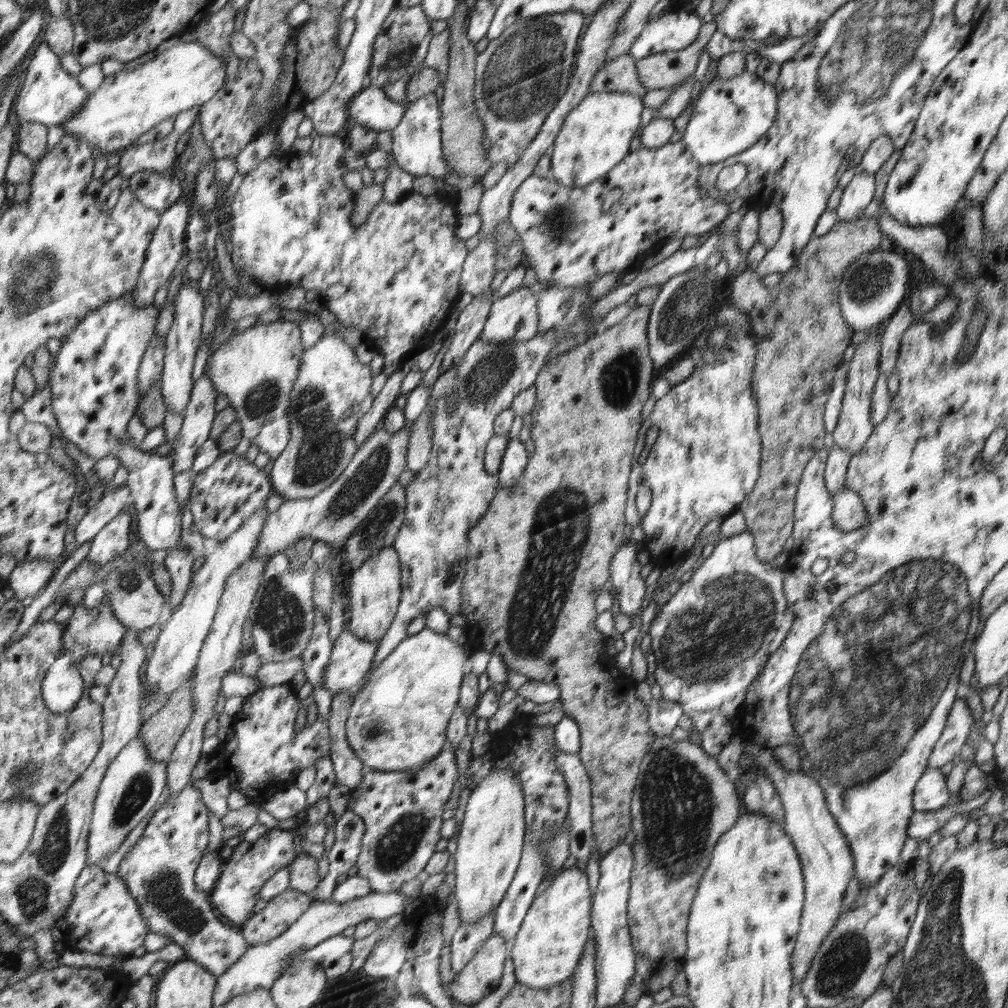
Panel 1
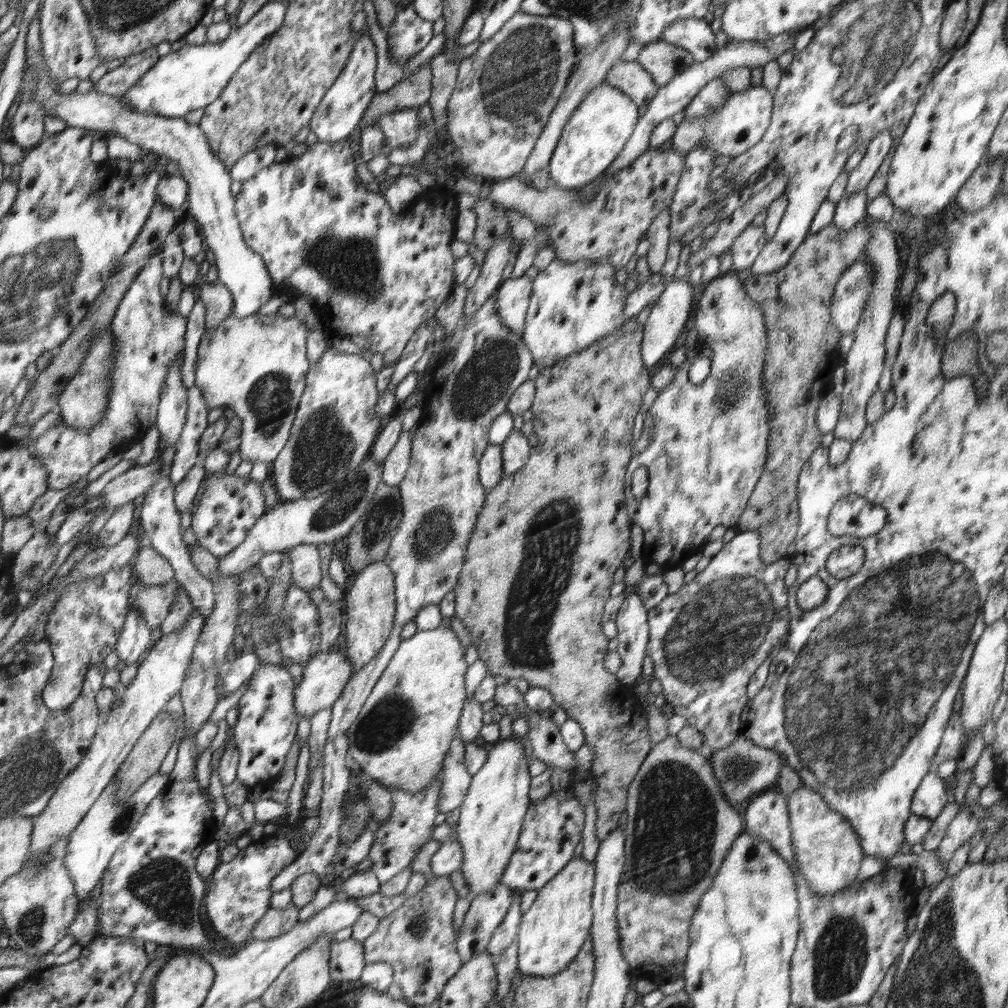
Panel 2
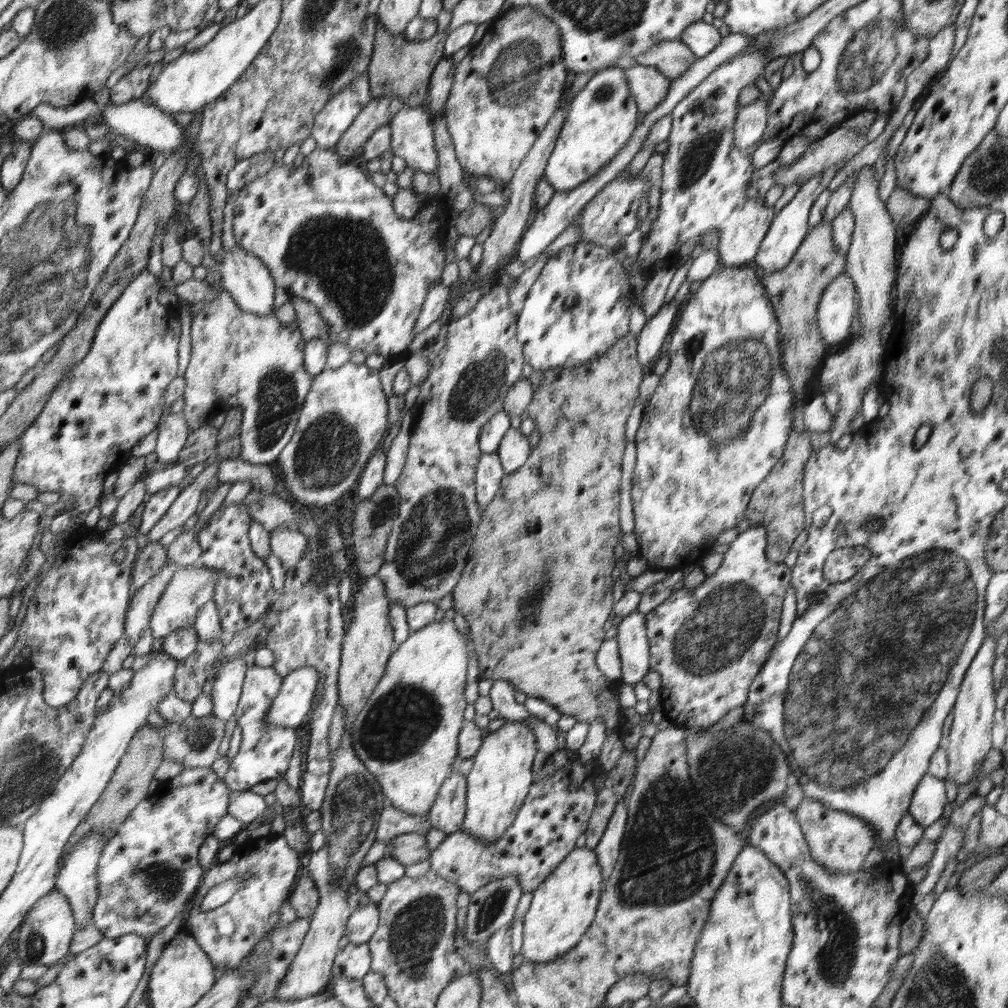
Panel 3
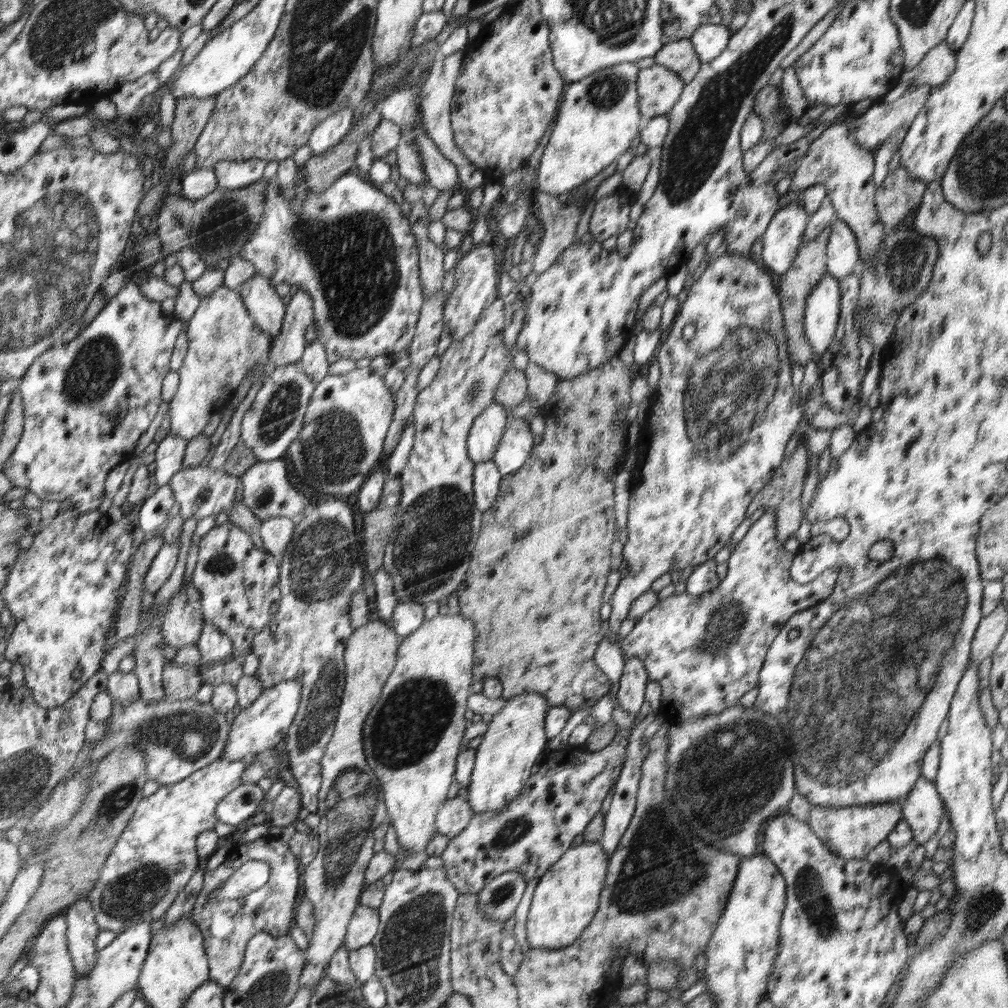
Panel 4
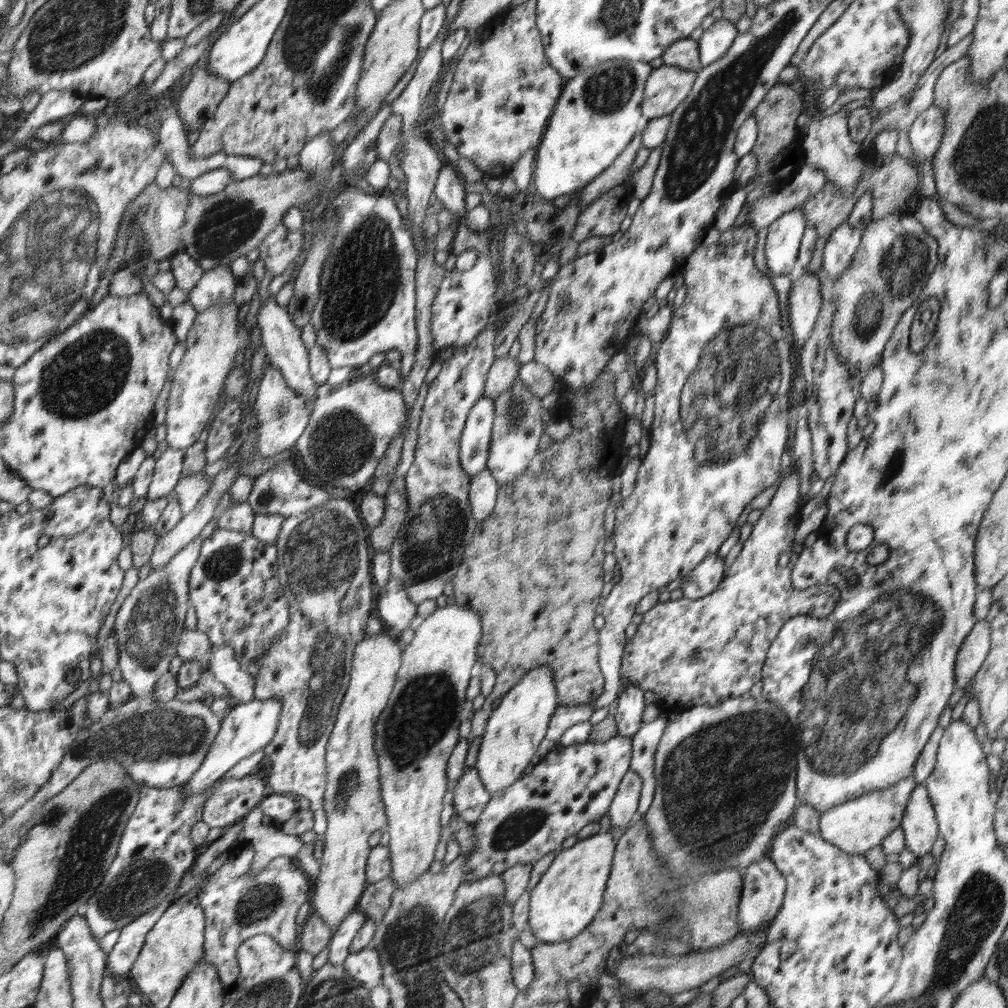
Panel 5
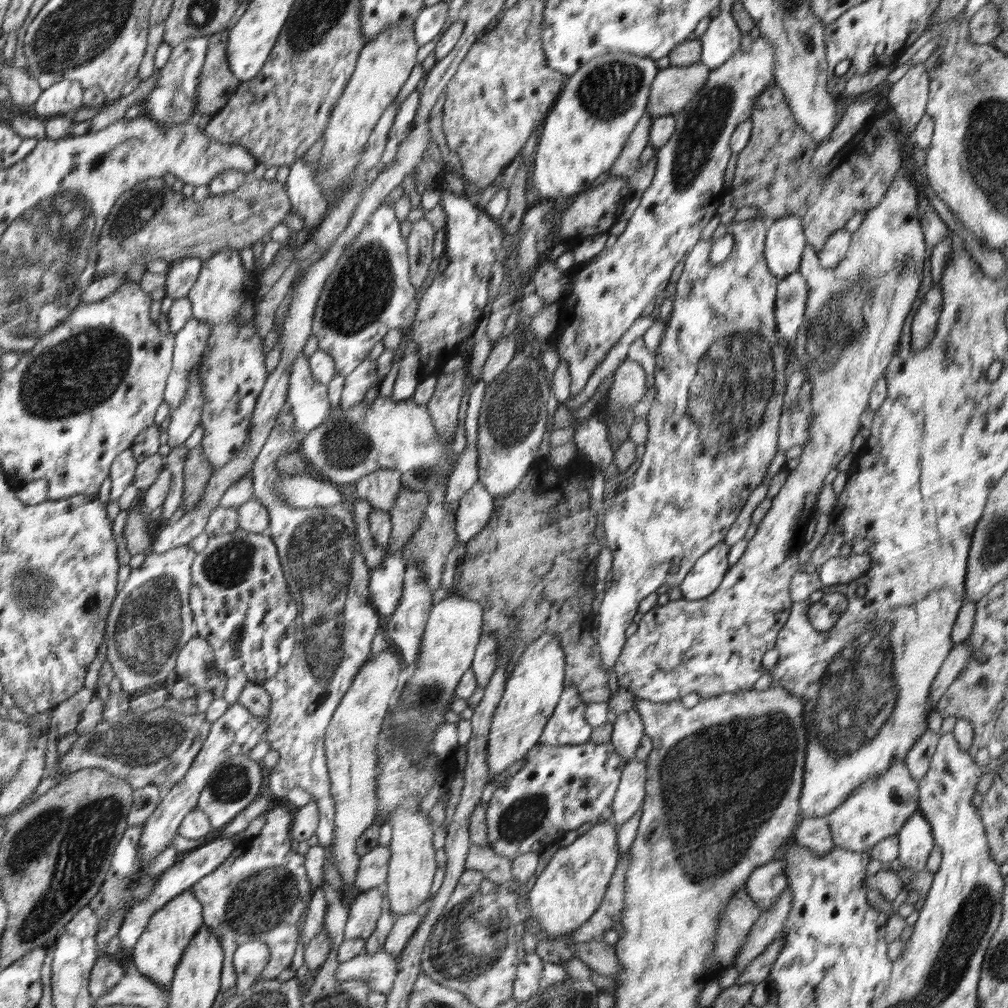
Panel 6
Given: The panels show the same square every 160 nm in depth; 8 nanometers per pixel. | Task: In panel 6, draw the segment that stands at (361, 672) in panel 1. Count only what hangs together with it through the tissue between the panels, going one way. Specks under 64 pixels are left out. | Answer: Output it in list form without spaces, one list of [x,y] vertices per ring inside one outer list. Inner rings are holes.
[[[240,703],[230,705],[226,712],[211,723],[211,729],[202,745],[202,750],[194,758],[190,768],[184,774],[183,779],[175,784],[170,790],[165,791],[162,800],[158,803],[156,810],[152,812],[146,823],[144,823],[144,835],[140,840],[143,860],[151,860],[158,856],[170,843],[182,826],[183,820],[199,804],[199,796],[203,788],[211,780],[214,772],[220,768],[220,764],[232,760],[236,755],[246,755],[247,752],[258,746],[258,742],[263,740],[264,734],[268,728],[267,719],[259,718]]]

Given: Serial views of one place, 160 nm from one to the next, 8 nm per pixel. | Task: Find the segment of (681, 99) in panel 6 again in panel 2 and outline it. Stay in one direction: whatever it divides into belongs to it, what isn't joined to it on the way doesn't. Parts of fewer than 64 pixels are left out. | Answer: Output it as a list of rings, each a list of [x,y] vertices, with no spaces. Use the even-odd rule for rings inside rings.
[[[619,61],[606,74],[604,84],[618,88],[623,94],[630,96],[638,110],[644,114],[646,106],[654,99],[659,87],[654,79],[636,61]]]

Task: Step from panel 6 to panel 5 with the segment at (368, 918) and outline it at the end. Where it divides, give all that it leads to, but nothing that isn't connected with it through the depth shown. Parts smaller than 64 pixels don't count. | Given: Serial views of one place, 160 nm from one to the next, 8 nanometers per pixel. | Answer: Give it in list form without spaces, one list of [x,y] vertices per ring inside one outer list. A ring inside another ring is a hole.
[[[359,906],[347,916],[329,942],[328,963],[334,966],[343,964],[353,938],[359,933],[360,928],[364,926],[366,919],[367,915]]]

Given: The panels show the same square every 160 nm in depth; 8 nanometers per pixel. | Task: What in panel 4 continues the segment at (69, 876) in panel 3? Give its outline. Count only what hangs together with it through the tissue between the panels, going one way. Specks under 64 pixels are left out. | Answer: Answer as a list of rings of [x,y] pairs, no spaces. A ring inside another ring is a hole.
[[[88,896],[78,899],[65,912],[67,917],[67,940],[72,940],[72,956],[76,956],[75,976],[84,976],[95,967],[98,952],[96,936],[99,925]]]

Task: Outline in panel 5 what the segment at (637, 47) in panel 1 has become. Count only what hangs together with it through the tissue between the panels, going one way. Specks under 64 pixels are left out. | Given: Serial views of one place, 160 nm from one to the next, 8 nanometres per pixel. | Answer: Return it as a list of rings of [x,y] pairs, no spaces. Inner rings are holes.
[[[724,18],[717,19],[698,39],[700,67],[720,60],[734,42],[738,31],[736,25]]]

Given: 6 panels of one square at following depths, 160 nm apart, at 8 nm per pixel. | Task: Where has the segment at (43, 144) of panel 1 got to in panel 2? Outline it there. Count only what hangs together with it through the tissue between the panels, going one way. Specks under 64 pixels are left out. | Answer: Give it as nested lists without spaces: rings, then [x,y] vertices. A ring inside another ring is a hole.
[[[40,102],[21,103],[12,118],[12,138],[25,150],[43,140],[45,135],[45,112]]]

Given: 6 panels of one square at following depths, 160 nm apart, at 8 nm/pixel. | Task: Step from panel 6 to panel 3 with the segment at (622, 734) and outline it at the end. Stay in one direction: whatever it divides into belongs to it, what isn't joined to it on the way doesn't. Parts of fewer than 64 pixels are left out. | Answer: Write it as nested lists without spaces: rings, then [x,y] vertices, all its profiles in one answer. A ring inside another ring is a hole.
[[[638,610],[624,617],[616,626],[621,681],[635,686],[649,672],[649,644],[646,638],[646,616]]]

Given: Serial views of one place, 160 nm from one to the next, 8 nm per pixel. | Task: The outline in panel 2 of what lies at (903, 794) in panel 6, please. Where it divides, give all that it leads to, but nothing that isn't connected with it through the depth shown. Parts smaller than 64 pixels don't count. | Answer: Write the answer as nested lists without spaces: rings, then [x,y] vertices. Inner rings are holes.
[[[802,785],[786,796],[786,800],[793,851],[799,871],[807,880],[813,895],[833,895],[854,882],[865,854],[850,823],[833,811],[820,793],[806,786]]]

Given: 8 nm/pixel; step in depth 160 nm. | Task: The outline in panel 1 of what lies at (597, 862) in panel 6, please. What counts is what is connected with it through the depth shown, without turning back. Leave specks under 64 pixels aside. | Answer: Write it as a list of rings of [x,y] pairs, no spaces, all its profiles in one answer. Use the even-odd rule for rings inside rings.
[[[573,866],[563,869],[532,901],[510,950],[518,983],[543,989],[564,982],[575,972],[591,930],[590,894],[586,871]]]

